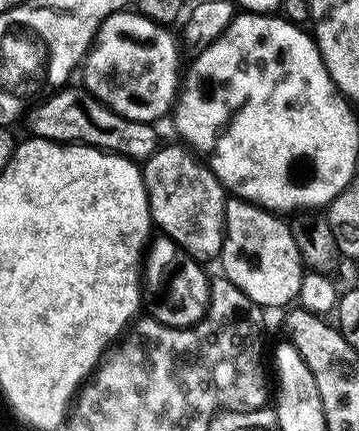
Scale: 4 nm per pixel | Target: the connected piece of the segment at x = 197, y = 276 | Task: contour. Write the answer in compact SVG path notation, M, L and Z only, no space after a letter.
M157 237L150 242L143 260L143 303L148 314L168 327L194 327L209 308L210 276L174 239Z

